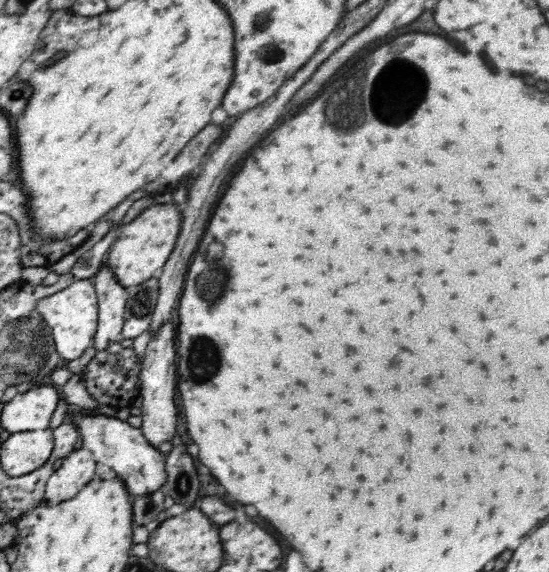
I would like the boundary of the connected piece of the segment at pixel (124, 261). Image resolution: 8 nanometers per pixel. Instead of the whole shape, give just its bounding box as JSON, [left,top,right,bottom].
[105,202,182,288]

